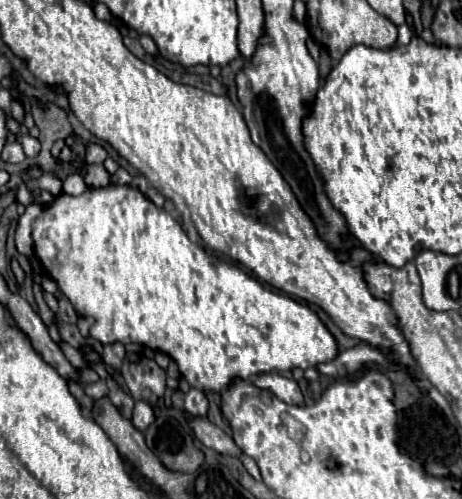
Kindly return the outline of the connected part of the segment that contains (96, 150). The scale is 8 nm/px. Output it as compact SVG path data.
M90 143L88 145L88 149L86 149L86 161L88 163L102 165L106 157L108 157L108 153L106 153L106 149L102 145L98 145L98 143Z

